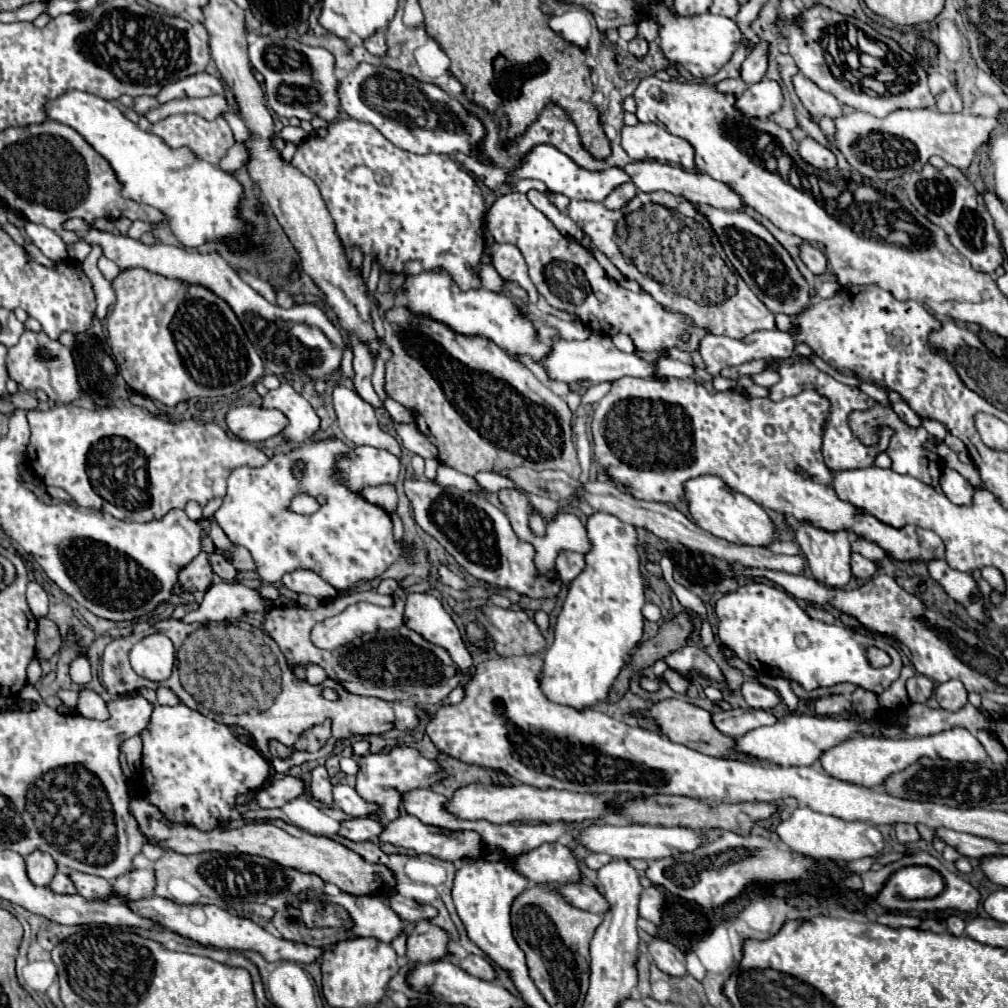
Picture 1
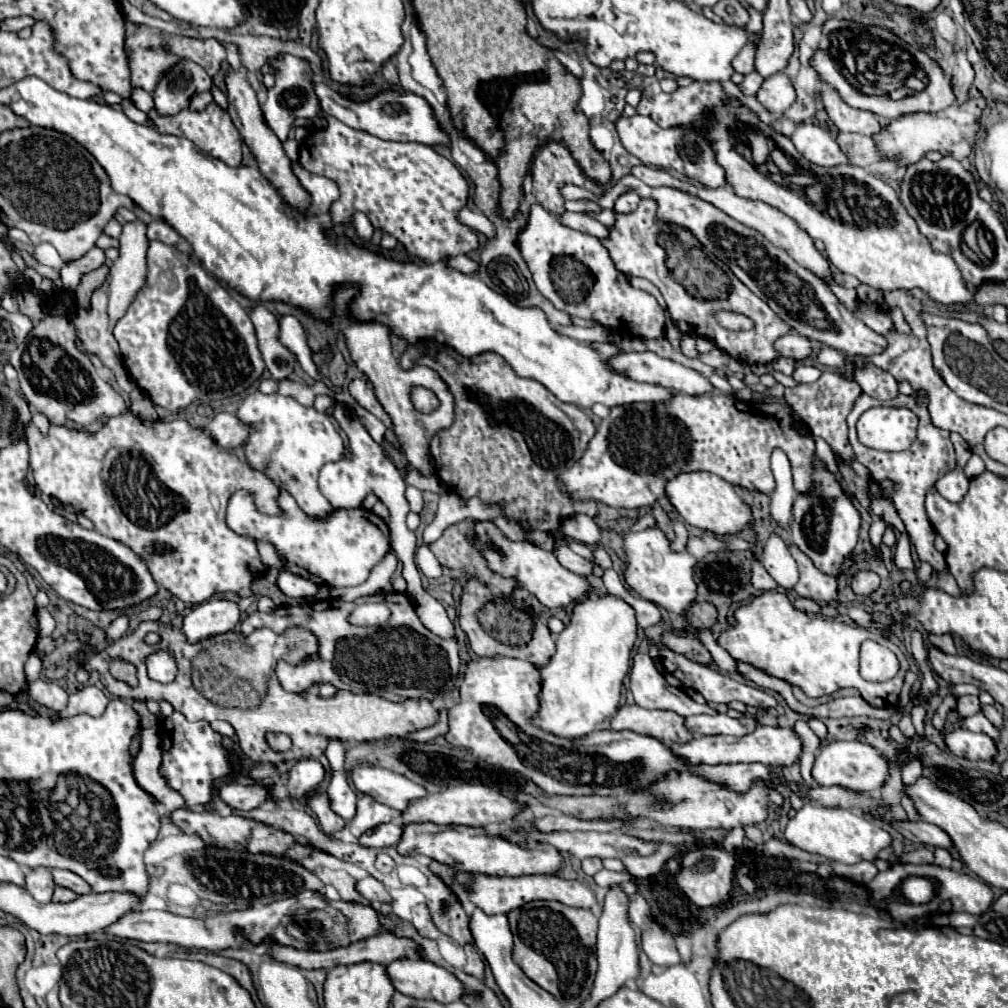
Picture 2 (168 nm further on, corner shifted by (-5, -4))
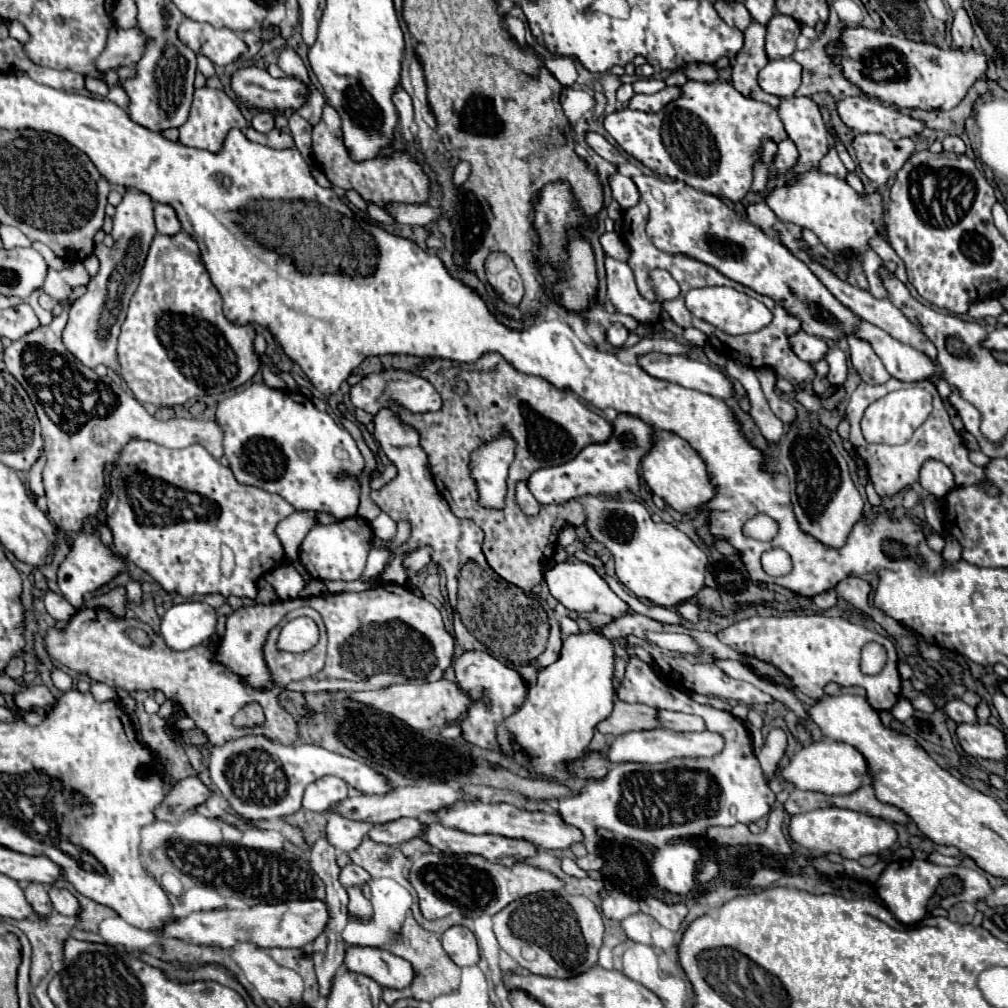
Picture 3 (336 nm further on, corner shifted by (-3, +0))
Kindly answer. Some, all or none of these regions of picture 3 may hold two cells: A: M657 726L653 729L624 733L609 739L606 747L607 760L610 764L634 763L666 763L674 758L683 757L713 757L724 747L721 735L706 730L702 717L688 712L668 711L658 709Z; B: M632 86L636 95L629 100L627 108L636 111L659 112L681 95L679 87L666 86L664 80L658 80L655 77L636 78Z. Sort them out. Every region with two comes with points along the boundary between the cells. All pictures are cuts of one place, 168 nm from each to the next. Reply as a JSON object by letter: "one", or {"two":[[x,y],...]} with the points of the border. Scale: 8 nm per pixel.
{"A":{"two":[[658,726],[679,731],[705,730]]},"B":{"two":[[665,86],[656,92],[636,94]]}}

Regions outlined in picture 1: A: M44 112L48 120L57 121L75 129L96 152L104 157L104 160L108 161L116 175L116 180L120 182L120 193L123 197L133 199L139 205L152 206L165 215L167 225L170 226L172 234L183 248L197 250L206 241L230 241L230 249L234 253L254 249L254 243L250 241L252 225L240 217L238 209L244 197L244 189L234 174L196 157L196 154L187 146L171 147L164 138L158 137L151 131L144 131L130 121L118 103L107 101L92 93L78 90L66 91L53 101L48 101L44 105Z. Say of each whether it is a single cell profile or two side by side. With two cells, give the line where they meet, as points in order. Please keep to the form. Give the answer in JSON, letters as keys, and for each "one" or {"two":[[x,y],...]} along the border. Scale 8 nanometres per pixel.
{"A":"one"}

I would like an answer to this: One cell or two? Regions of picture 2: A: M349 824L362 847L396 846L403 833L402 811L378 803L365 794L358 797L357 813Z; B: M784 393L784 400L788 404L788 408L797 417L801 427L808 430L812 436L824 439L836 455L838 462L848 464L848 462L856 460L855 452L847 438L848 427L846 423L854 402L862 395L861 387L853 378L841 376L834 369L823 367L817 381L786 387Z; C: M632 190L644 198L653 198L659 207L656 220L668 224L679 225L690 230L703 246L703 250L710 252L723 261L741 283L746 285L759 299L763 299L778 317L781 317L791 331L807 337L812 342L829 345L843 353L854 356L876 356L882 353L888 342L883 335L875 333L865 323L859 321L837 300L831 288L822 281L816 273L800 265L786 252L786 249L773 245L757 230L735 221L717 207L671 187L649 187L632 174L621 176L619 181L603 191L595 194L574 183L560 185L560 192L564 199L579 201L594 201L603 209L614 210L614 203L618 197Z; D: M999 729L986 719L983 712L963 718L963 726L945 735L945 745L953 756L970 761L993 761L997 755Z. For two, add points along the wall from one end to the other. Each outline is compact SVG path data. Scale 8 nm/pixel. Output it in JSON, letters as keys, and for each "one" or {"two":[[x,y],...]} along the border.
{"A":{"two":[[401,824],[382,822],[363,832],[358,838]]},"B":"one","C":"one","D":{"two":[[963,727],[976,732],[984,732],[996,744]]}}

